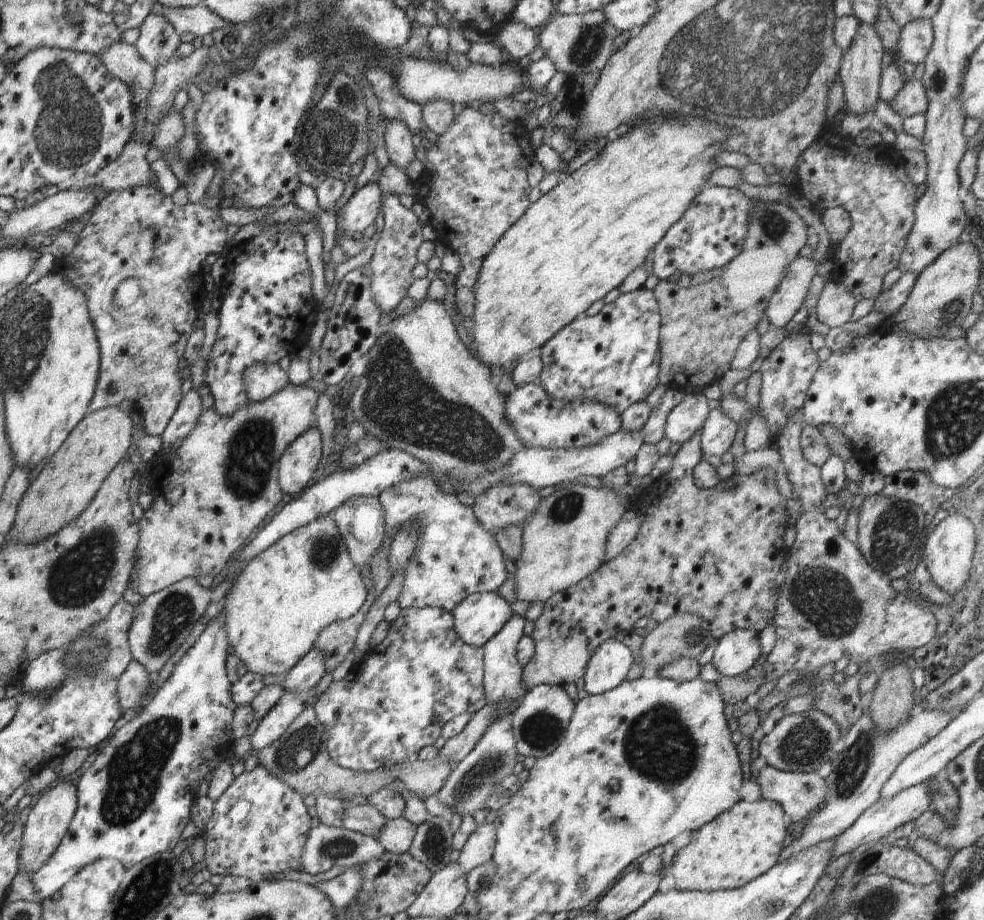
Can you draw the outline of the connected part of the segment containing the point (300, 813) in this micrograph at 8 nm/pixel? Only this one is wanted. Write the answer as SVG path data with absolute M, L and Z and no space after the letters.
M262 765L257 766L251 772L244 772L236 777L234 782L231 782L230 786L220 795L220 798L215 800L212 816L204 828L204 830L210 830L210 848L216 852L216 856L212 858L212 866L209 866L209 868L212 868L212 874L213 872L220 872L221 875L225 876L242 876L254 882L259 878L279 877L283 872L288 872L288 870L302 871L300 859L302 858L305 842L311 829L311 822L312 818L308 815L308 807L304 805L303 796L292 787L289 787L285 782L271 775Z

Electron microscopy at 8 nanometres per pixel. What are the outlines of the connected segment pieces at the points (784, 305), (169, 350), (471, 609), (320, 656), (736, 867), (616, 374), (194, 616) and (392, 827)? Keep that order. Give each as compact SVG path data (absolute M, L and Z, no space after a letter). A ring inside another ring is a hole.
M797 256L786 268L784 276L770 297L765 310L772 327L784 329L802 308L810 282L818 273L818 265L810 256Z
M155 184L141 187L130 187L121 191L113 191L110 195L105 196L93 208L92 212L85 218L86 224L82 232L78 234L79 239L77 240L74 250L64 258L55 259L51 271L53 273L60 273L61 277L64 277L67 281L70 281L71 285L78 287L87 298L89 315L92 319L92 324L95 326L97 341L99 342L99 379L97 380L95 393L93 394L92 400L90 401L90 404L87 408L88 415L96 412L97 410L105 409L106 407L118 407L120 402L124 402L124 400L130 400L133 403L137 403L136 408L139 409L142 416L143 430L146 432L146 434L149 434L150 436L160 436L164 432L164 429L168 426L172 415L174 412L176 412L177 406L183 397L181 391L181 384L183 382L181 379L181 371L183 368L184 347L187 343L190 333L193 331L196 325L201 322L203 317L200 314L200 311L202 308L202 301L207 296L207 291L204 285L204 272L200 267L200 264L203 260L206 259L207 256L210 256L210 254L223 254L228 247L228 240L226 237L227 224L220 219L220 215L218 213L218 210L206 207L202 201L197 203L189 202L186 205L179 207L178 205L174 204L170 196L163 195ZM152 226L168 226L168 228L176 228L176 226L194 226L194 228L190 228L190 230L186 230L186 228L176 228L176 230L180 230L182 234L186 234L186 256L188 256L188 264L186 264L186 272L184 272L182 276L178 276L174 282L166 284L166 286L161 283L161 280L156 280L158 281L158 284L160 284L160 286L156 286L156 284L153 283L152 278L148 278L146 268L136 268L136 266L134 266L134 262L130 260L130 258L132 258L132 252L136 250L136 234L138 234L138 232L142 232L142 230L146 230L146 228L152 228ZM127 278L136 278L136 280L139 280L141 294L130 307L122 308L114 304L113 298L118 284Z
M488 591L467 596L451 613L458 636L480 649L512 616L509 602L497 592Z
M312 647L296 666L293 666L283 682L284 690L308 691L315 687L327 671L325 654L318 647Z
M765 798L751 803L738 801L730 810L692 832L690 844L675 854L668 870L674 878L675 888L712 892L748 884L779 862L780 852L785 848L782 842L790 824L790 816L774 801Z
M644 287L639 288L635 291L630 291L629 293L622 293L616 300L611 303L605 304L603 308L595 316L586 316L585 313L580 314L578 318L575 318L568 326L565 326L562 330L559 330L551 339L548 339L546 344L540 347L540 360L542 361L543 367L541 370L541 382L542 388L555 399L568 399L576 400L582 397L588 397L598 400L606 406L613 407L613 409L620 413L624 412L629 406L634 403L646 401L647 396L652 392L652 390L659 385L658 375L659 375L659 330L661 327L661 316L659 313L659 306L654 296L653 291L647 290Z
M192 577L183 578L165 589L152 593L134 606L129 630L129 647L134 661L155 675L177 652L191 634L196 623L202 622L204 611L212 600L212 590L202 587Z
M404 817L388 819L378 841L386 851L408 853L416 833L416 825Z

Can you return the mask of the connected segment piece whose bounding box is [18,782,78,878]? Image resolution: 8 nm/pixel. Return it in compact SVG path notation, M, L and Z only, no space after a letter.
M71 782L59 783L40 796L38 802L22 826L23 835L19 854L18 872L31 876L46 865L56 852L60 841L66 836L70 821L74 818L78 804L77 788Z

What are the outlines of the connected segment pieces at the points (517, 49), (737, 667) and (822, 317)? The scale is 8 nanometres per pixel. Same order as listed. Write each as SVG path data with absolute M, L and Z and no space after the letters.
M508 22L498 30L496 42L506 55L520 59L528 56L539 44L538 32L520 23Z
M750 629L730 631L720 637L711 663L724 677L744 674L762 655L759 633Z
M831 279L818 299L817 318L830 328L849 323L856 304L854 295L845 286Z

